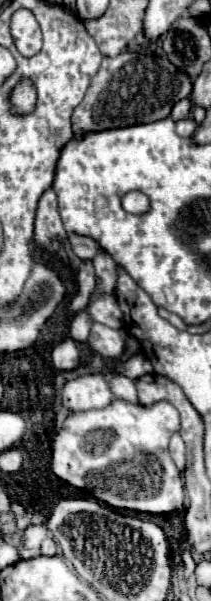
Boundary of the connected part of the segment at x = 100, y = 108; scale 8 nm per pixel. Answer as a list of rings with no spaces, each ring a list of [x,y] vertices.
[[[123,51],[117,57],[103,57],[99,71],[91,79],[83,103],[79,103],[73,111],[73,133],[85,135],[165,119],[169,117],[173,105],[179,99],[189,97],[191,91],[193,79],[185,71],[177,69],[167,57],[133,51]]]

